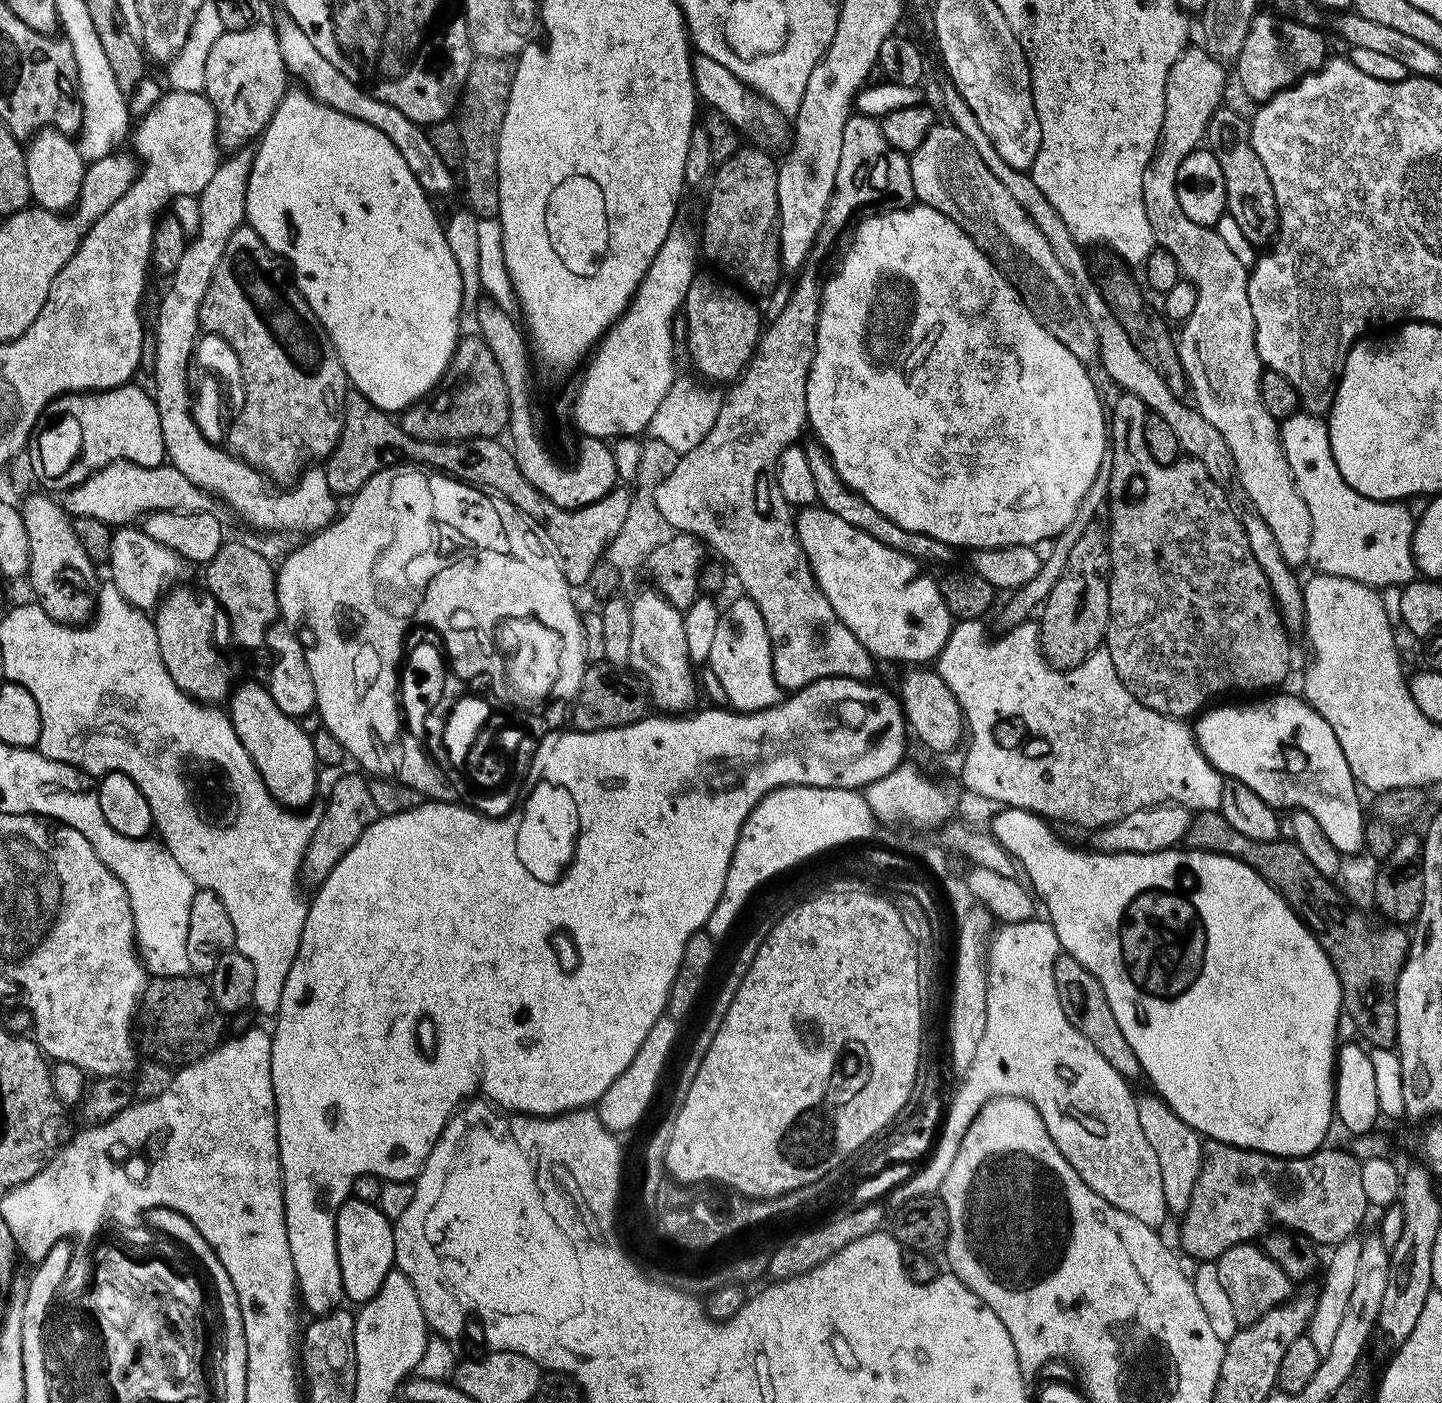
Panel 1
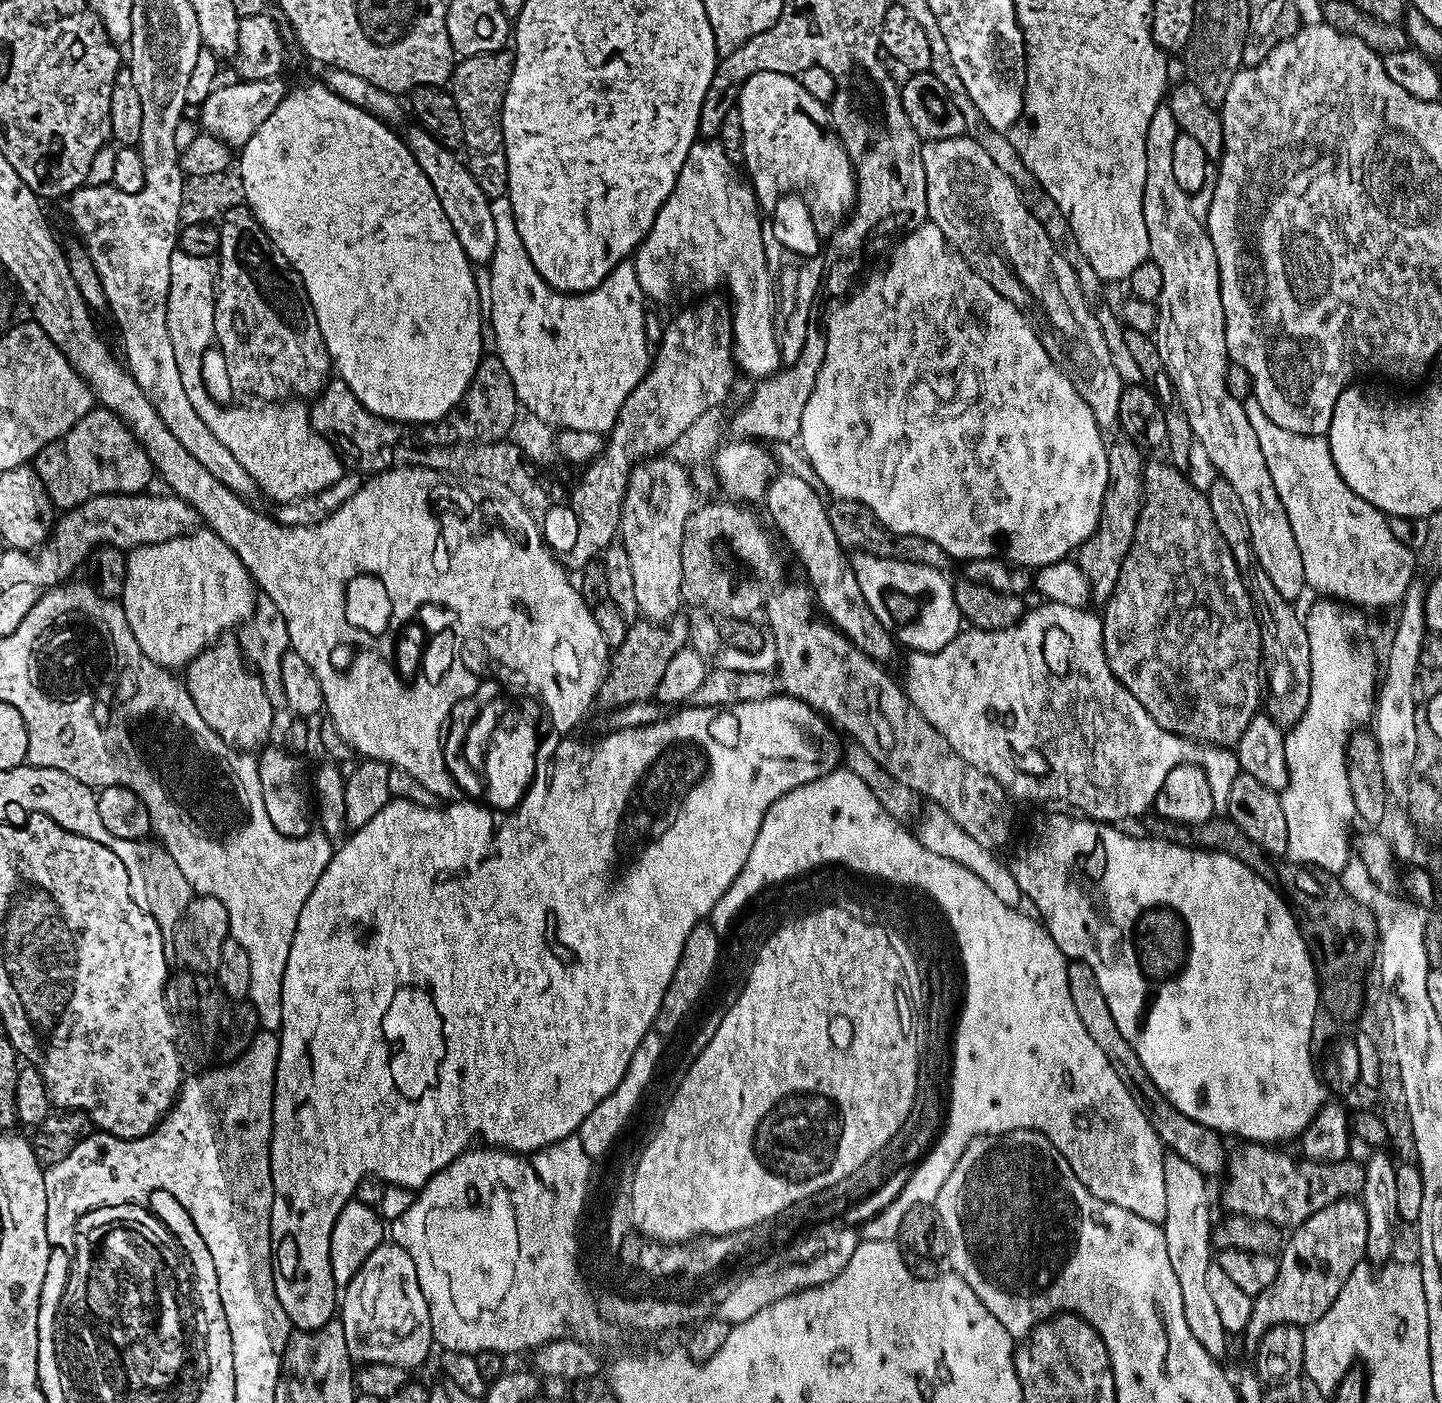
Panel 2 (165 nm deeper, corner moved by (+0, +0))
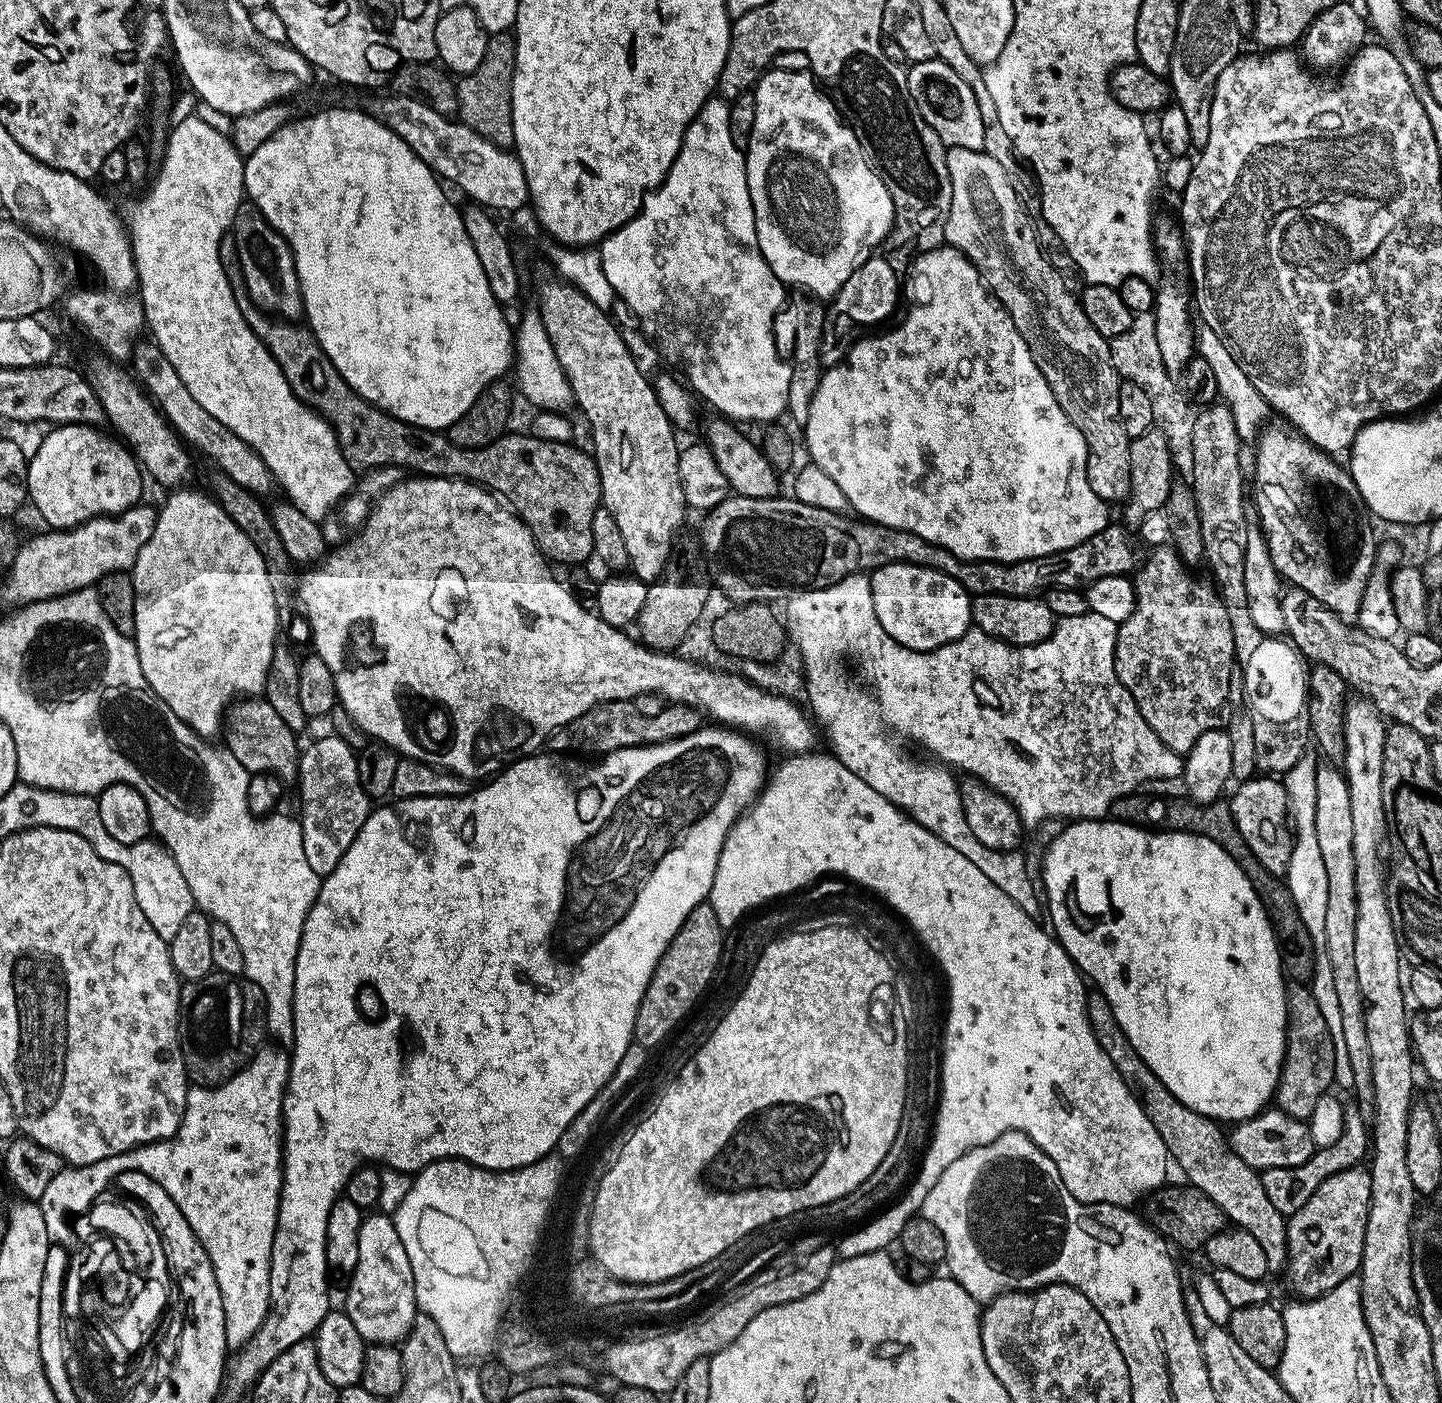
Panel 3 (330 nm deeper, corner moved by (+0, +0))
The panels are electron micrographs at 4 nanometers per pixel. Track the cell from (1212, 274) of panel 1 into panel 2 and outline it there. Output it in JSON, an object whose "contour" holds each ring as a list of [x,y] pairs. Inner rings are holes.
{"contour":[[[1161,102],[1146,130],[1146,186],[1142,198],[1148,255],[1158,270],[1162,270],[1162,294],[1158,301],[1160,317],[1154,341],[1171,387],[1180,395],[1176,395],[1178,403],[1193,428],[1199,451],[1204,451],[1209,462],[1220,471],[1217,472],[1219,479],[1234,486],[1246,510],[1256,563],[1266,578],[1274,582],[1274,590],[1278,590],[1282,598],[1296,602],[1306,592],[1302,553],[1298,551],[1298,542],[1294,542],[1286,506],[1282,506],[1282,498],[1278,498],[1278,490],[1274,490],[1274,478],[1270,478],[1270,470],[1266,470],[1258,434],[1254,434],[1254,426],[1250,426],[1243,403],[1234,399],[1227,389],[1230,361],[1226,350],[1218,258],[1207,227],[1191,213],[1189,193],[1180,189],[1174,179],[1172,155],[1176,135],[1174,114],[1170,114],[1167,103]]]}

